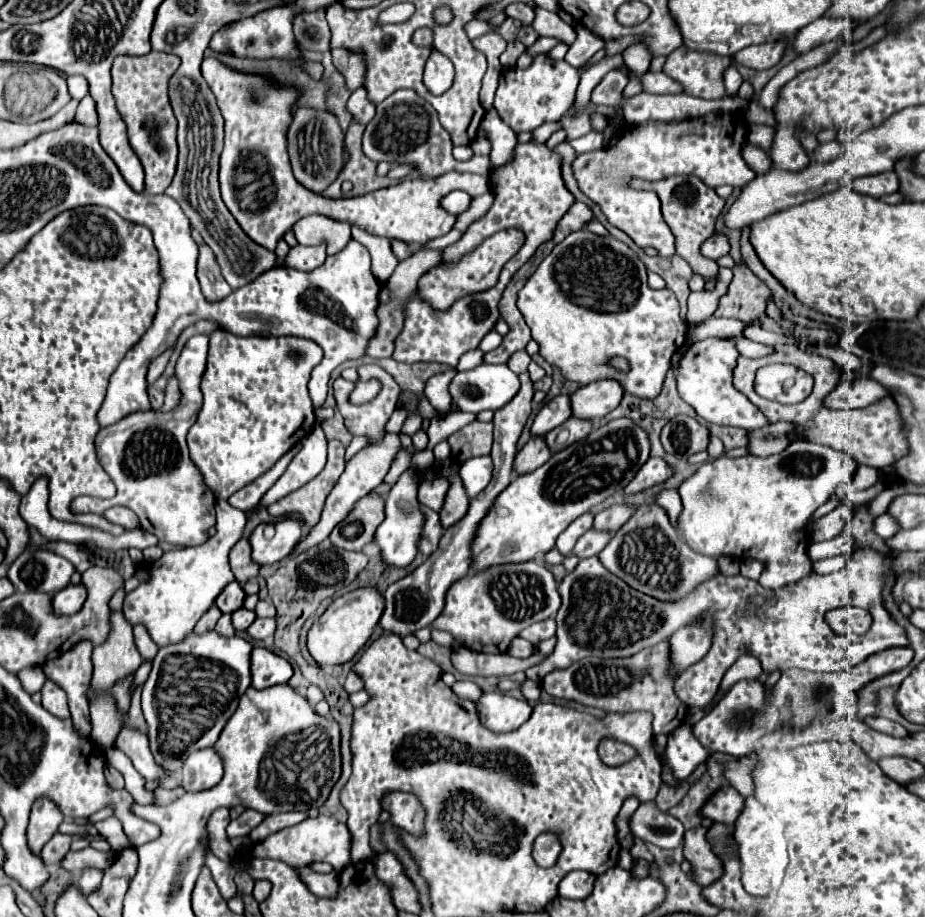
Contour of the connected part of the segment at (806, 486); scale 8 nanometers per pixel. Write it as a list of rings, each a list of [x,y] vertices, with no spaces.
[[[793,440],[781,454],[767,458],[753,454],[743,458],[721,456],[713,462],[705,462],[679,486],[683,512],[679,514],[675,528],[679,536],[689,544],[689,548],[699,554],[713,558],[731,556],[737,560],[759,560],[765,566],[759,582],[765,588],[779,588],[785,586],[785,582],[795,582],[811,572],[811,560],[807,556],[809,520],[813,512],[829,500],[839,484],[853,478],[855,468],[857,462],[849,454],[803,440]]]

